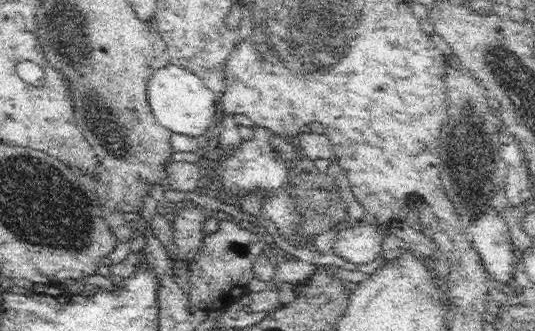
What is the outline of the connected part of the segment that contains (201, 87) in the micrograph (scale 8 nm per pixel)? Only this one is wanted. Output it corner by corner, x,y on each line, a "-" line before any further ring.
170,62
153,72
148,82
148,100
153,116
174,132
202,138
213,133
217,125
218,95
196,73
182,65

